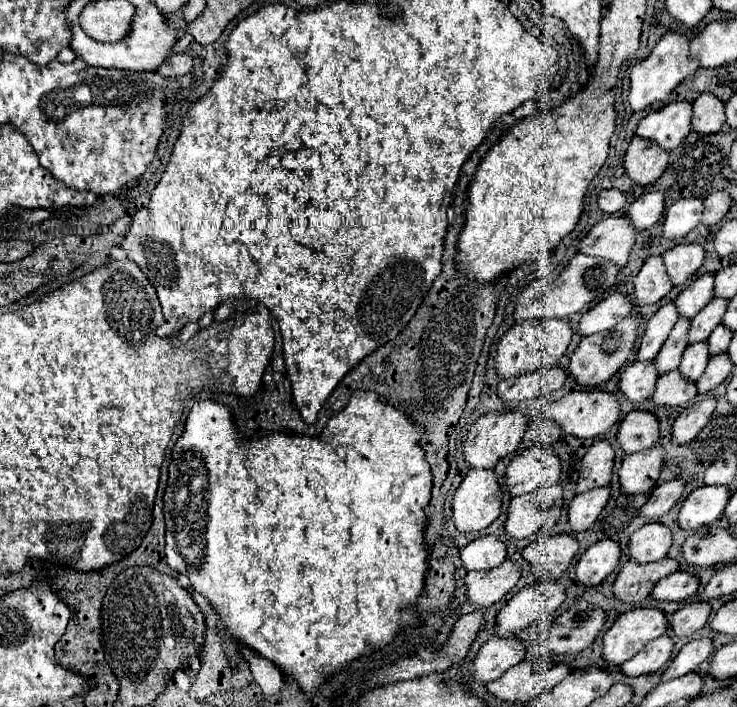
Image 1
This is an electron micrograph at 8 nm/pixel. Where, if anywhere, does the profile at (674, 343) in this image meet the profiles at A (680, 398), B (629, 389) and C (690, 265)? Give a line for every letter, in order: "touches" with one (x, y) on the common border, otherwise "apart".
A: touches (669, 371)
B: touches (656, 368)
C: apart

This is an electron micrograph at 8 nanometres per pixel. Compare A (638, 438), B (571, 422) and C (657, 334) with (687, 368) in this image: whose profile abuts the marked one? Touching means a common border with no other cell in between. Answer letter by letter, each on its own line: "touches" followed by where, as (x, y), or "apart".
A: apart
B: apart
C: apart

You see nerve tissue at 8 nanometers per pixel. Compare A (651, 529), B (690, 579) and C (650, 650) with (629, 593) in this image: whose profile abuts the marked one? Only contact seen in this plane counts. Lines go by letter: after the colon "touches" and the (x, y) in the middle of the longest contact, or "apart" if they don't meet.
A: touches (647, 562)
B: touches (660, 579)
C: apart

